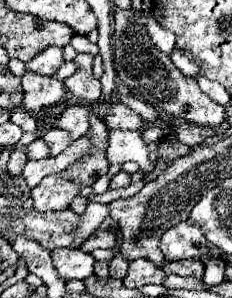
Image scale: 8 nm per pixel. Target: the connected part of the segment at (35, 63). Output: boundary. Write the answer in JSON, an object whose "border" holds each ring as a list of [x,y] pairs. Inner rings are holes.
{"border":[[[46,48],[42,50],[40,54],[36,54],[28,64],[26,68],[30,72],[38,72],[42,76],[56,76],[58,68],[64,64],[64,54],[62,54],[62,48]]]}

